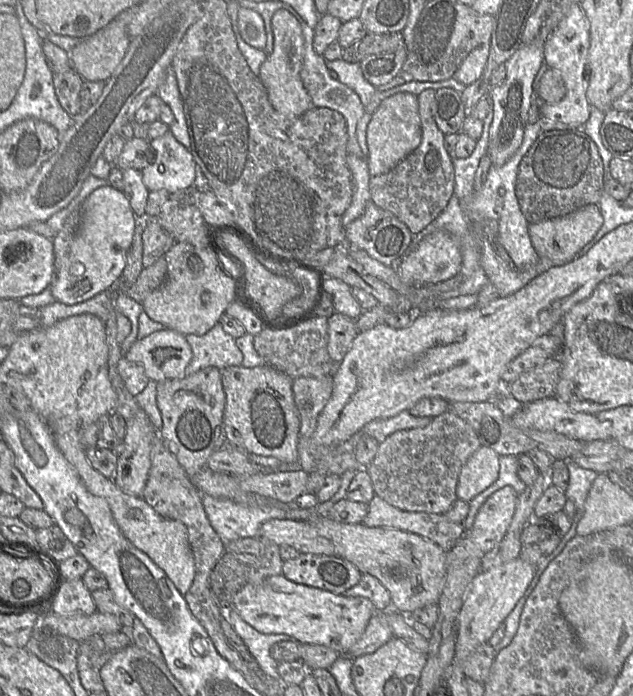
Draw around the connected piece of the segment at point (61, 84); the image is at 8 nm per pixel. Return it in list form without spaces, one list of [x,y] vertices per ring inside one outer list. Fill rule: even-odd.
[[[71,67],[60,73],[53,73],[53,84],[57,99],[72,117],[77,117],[81,113],[79,94],[84,80]]]

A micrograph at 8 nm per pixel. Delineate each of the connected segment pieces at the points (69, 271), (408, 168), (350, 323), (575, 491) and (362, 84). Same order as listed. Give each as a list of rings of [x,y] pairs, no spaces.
[[[109,185],[94,190],[81,204],[80,226],[66,264],[54,272],[51,292],[55,301],[73,305],[116,286],[127,263],[136,225],[137,217],[123,191]]]
[[[426,89],[418,98],[418,112],[422,139],[419,146],[385,174],[369,181],[371,200],[403,222],[413,235],[425,229],[445,209],[454,193],[454,167],[450,154],[444,148],[444,134],[432,115],[436,90]]]
[[[340,313],[328,318],[327,350],[334,363],[344,359],[358,334],[356,320]]]
[[[567,461],[570,482],[565,495],[568,500],[572,501],[576,508],[576,513],[573,517],[572,525],[561,539],[561,542],[569,542],[577,534],[577,525],[582,518],[585,511],[585,502],[588,493],[591,489],[595,479],[599,476],[599,473],[591,470],[584,469],[577,465],[574,461]]]
[[[337,59],[325,60],[325,65],[328,70],[336,73],[336,80],[351,88],[359,96],[362,105],[366,107],[377,89],[364,78],[360,64]]]

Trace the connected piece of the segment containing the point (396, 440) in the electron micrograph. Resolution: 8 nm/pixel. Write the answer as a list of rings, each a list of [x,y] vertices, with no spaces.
[[[451,410],[433,418],[424,428],[396,431],[379,445],[367,468],[375,495],[404,511],[444,514],[457,500],[456,487],[463,466],[480,446],[473,428]]]

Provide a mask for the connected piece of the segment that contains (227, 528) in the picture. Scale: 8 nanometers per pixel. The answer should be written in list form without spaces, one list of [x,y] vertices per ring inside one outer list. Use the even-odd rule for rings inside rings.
[[[348,470],[344,472],[341,476],[341,485],[337,493],[327,502],[319,502],[315,509],[303,509],[297,506],[294,502],[283,503],[280,501],[270,501],[268,499],[263,500],[265,503],[257,505],[241,505],[229,499],[215,498],[210,495],[202,495],[202,502],[212,527],[220,536],[227,551],[227,544],[231,541],[246,537],[259,537],[262,524],[268,520],[292,519],[308,521],[315,514],[328,517],[333,505],[346,498],[348,488],[356,473],[356,470]]]

